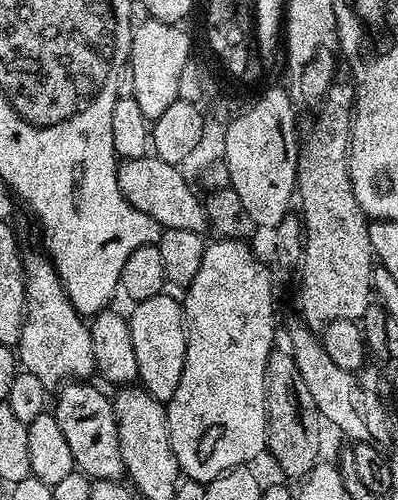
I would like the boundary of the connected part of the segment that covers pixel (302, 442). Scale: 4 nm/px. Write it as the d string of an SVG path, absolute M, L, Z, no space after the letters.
M276 349L272 351L268 359L268 369L266 370L266 442L269 454L272 453L281 471L288 477L294 479L304 479L321 458L320 449L322 447L322 418L316 409L316 403L312 398L312 393L308 390L308 385L304 384L304 379L300 371L296 368L295 359L291 357L287 350Z

